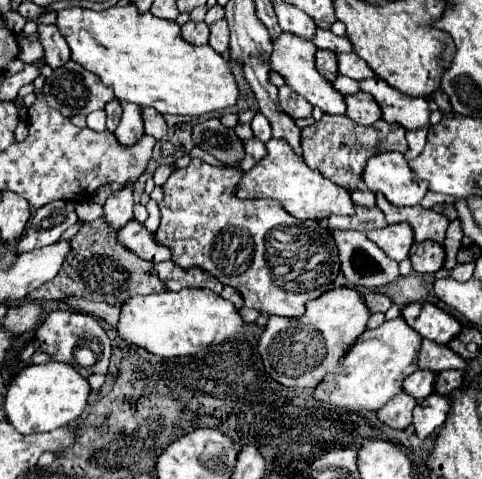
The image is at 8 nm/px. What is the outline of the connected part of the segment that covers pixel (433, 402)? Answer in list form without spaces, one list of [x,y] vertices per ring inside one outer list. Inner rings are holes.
[[[432,393],[424,401],[420,401],[418,407],[414,409],[414,421],[412,421],[416,427],[416,435],[420,439],[426,439],[438,427],[442,427],[450,413],[450,407],[452,407],[450,397],[436,395],[436,393]]]

